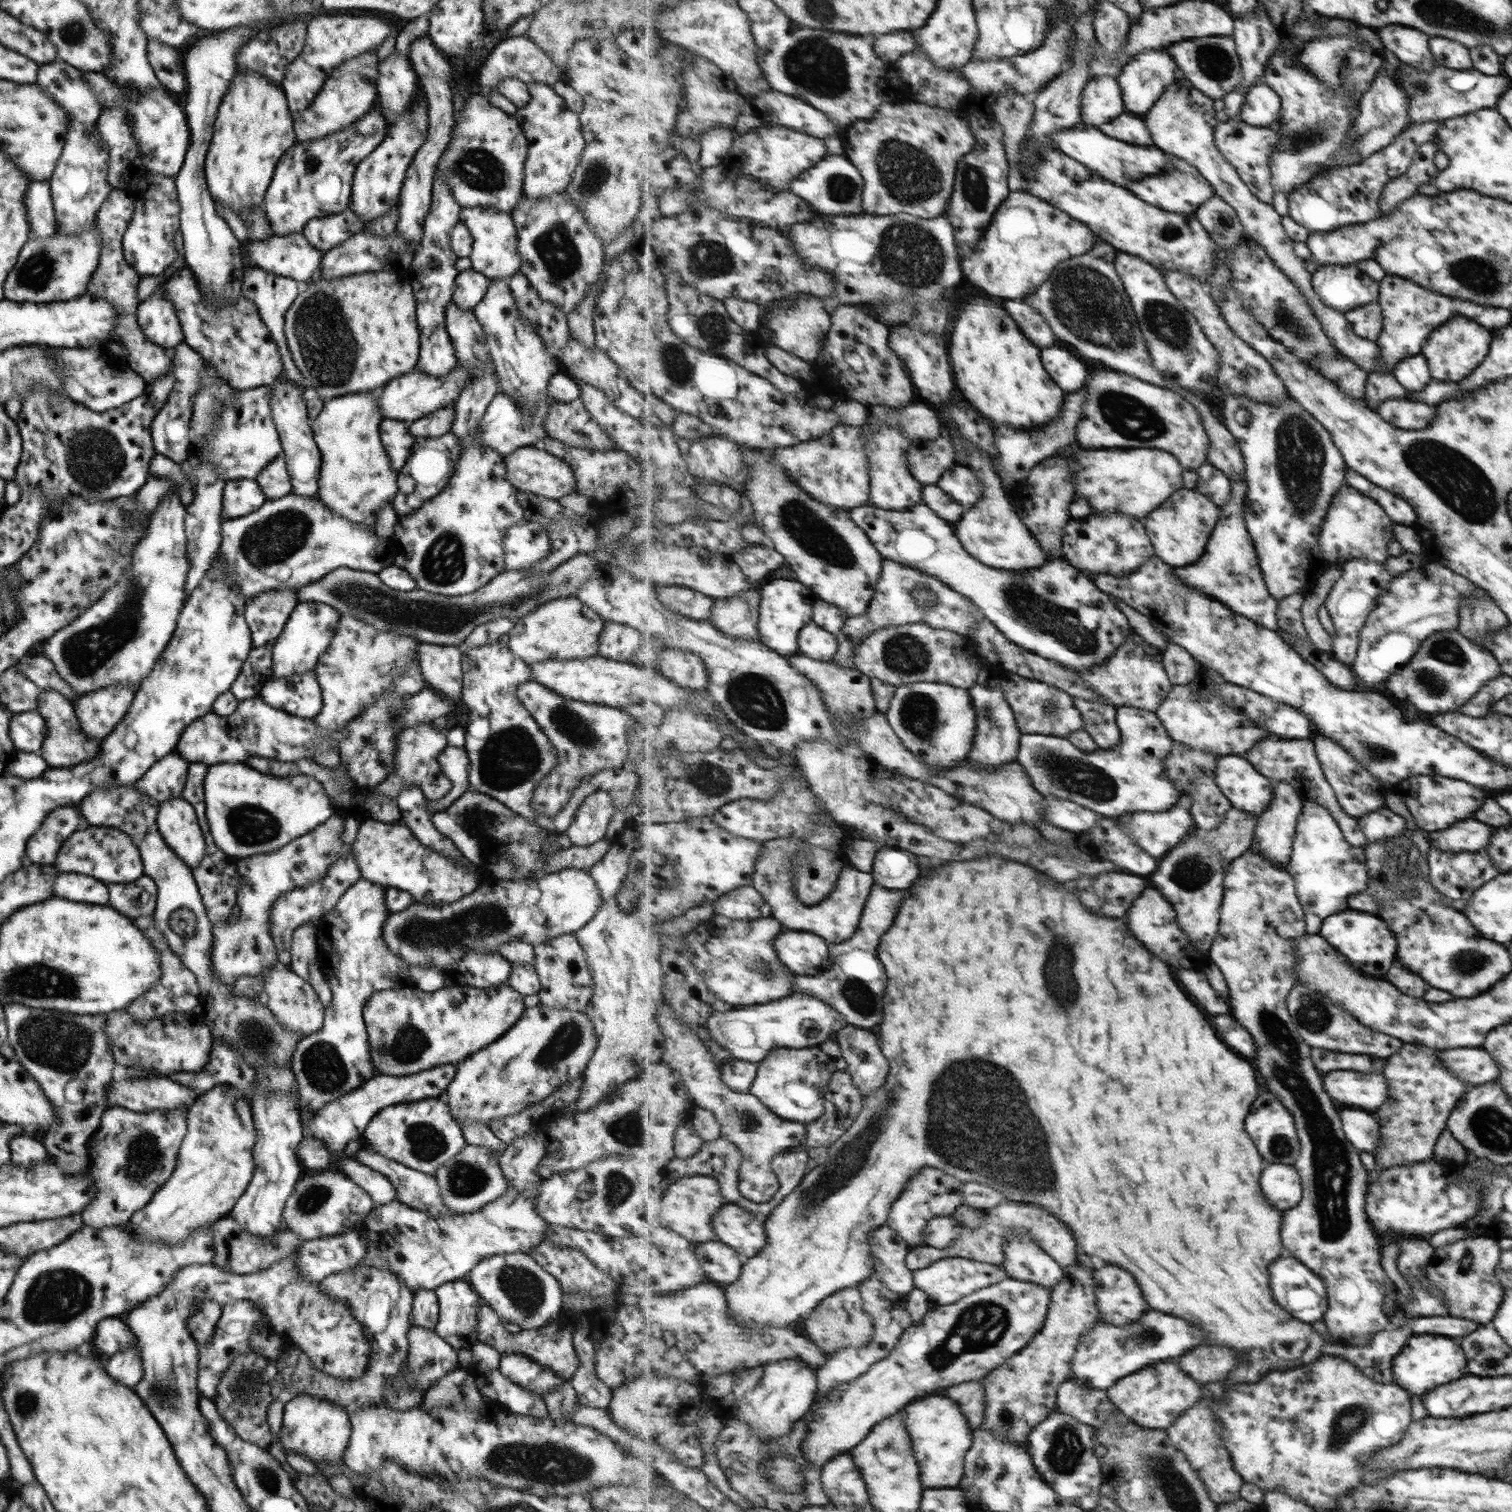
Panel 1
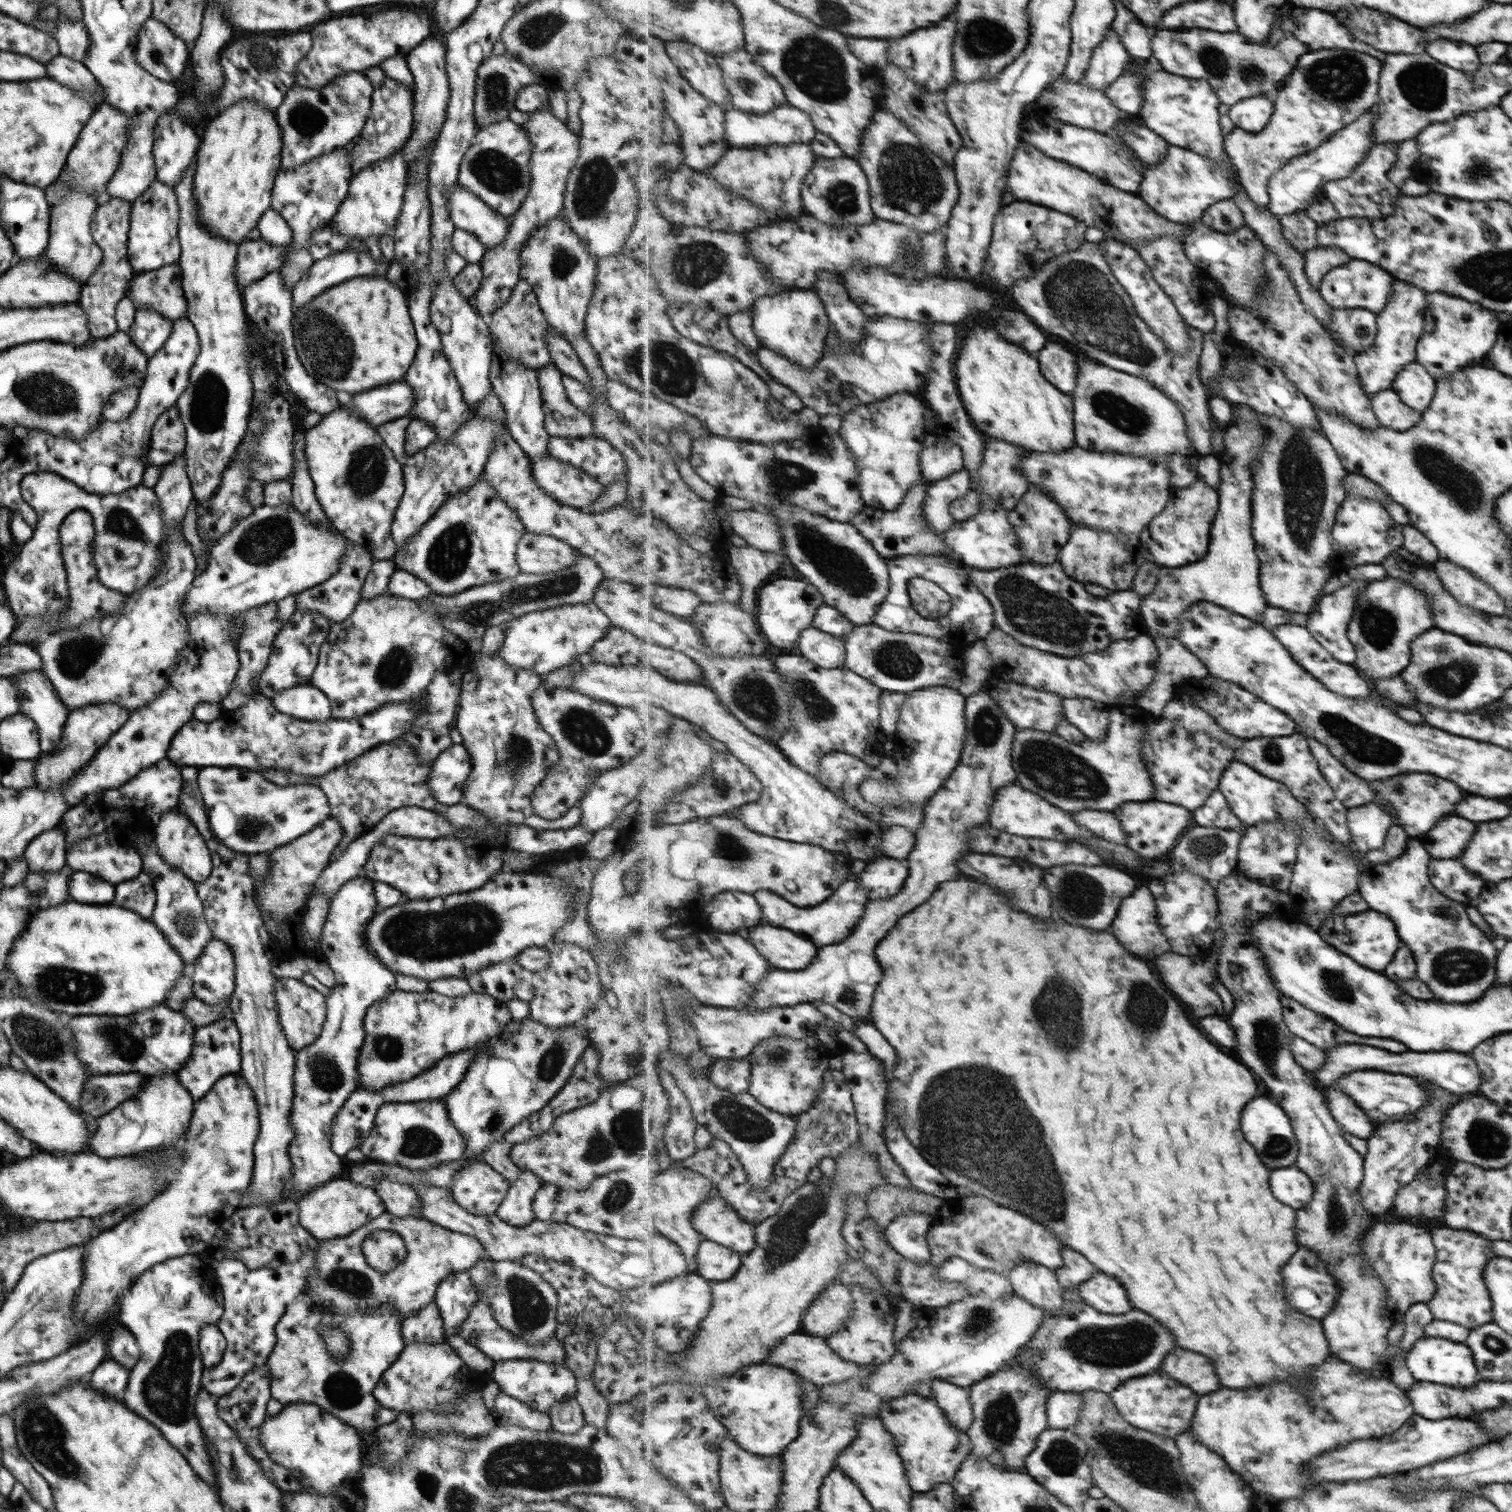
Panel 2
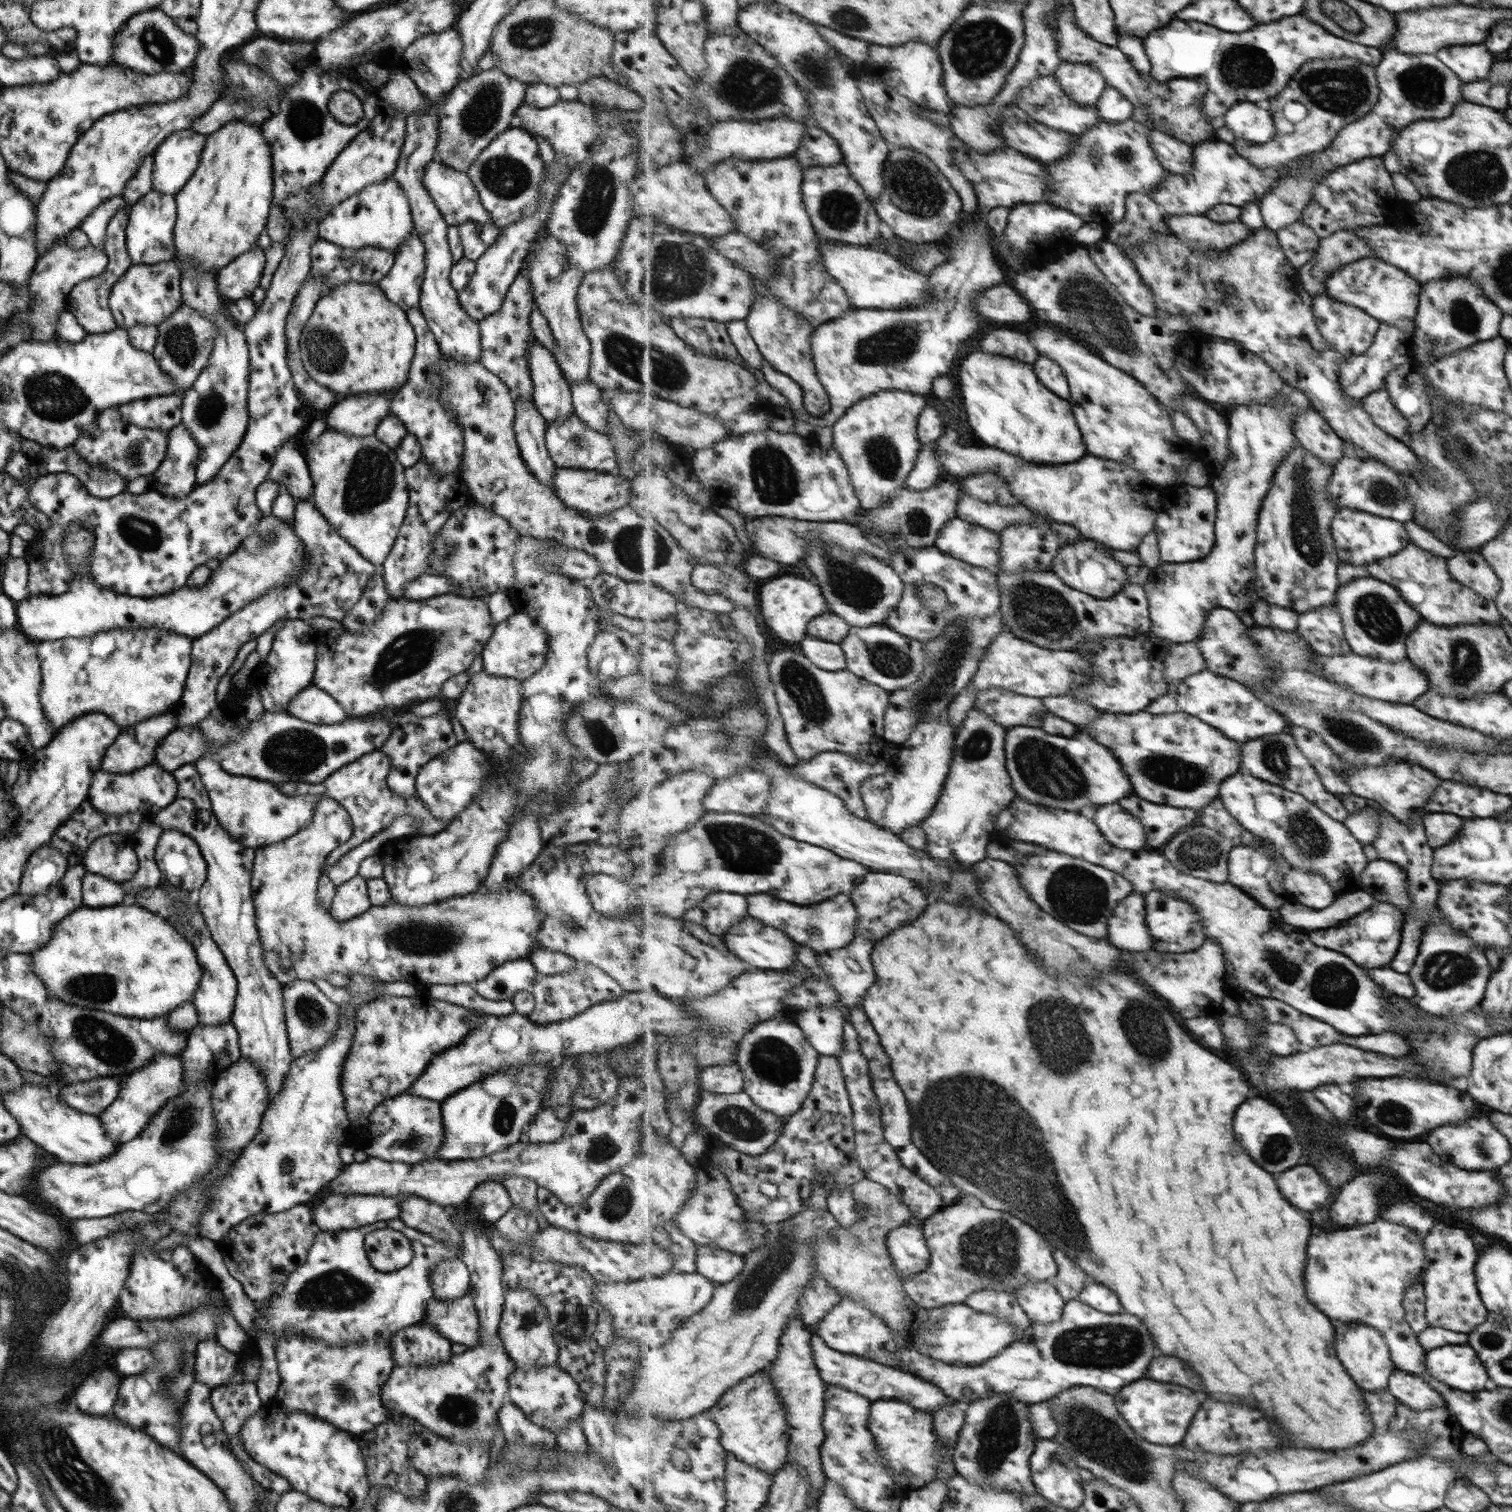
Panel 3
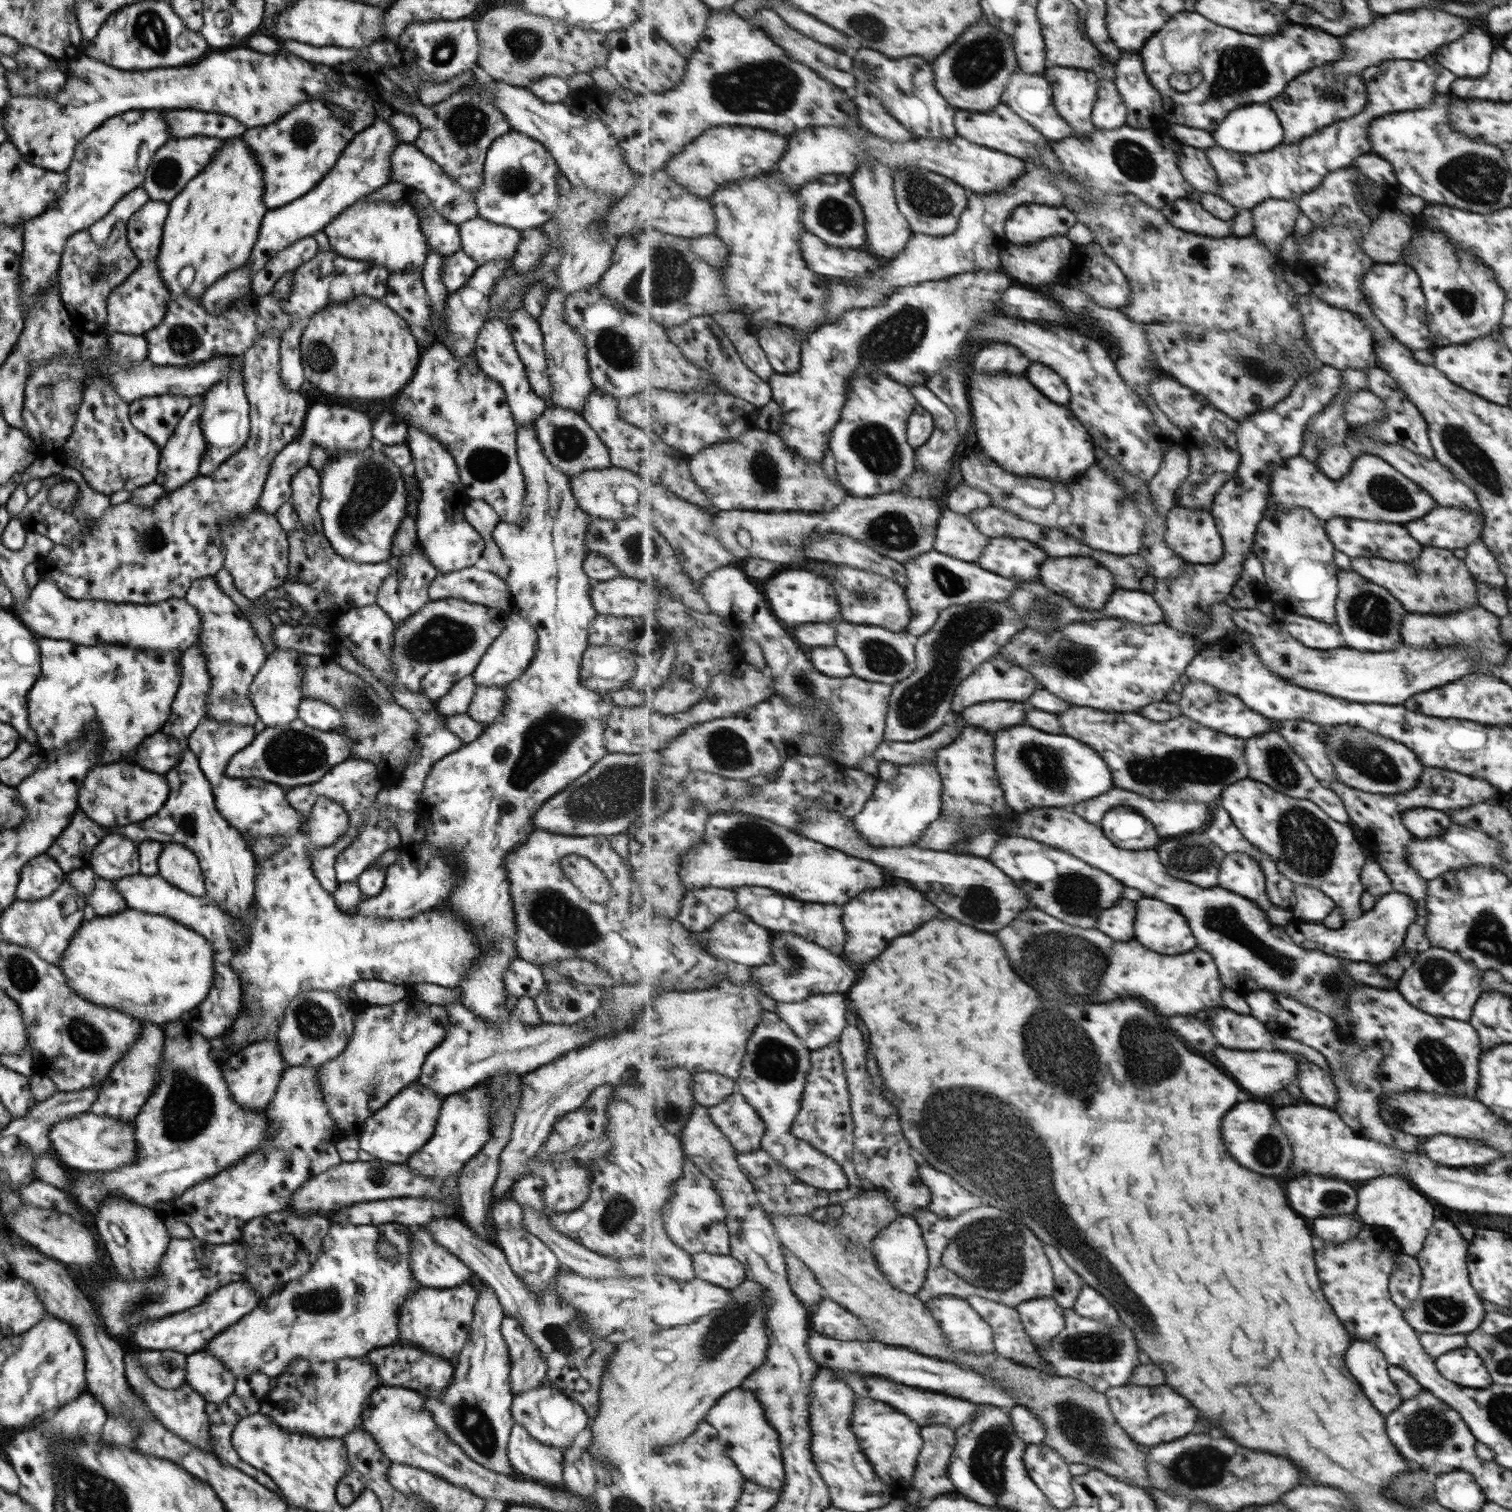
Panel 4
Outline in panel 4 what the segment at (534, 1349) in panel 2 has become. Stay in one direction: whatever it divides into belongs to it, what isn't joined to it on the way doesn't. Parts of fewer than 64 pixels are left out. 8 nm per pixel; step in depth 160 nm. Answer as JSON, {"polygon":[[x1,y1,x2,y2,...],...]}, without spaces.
{"polygon":[[467,1282,450,1289,419,1287,410,1292,398,1304,396,1342,413,1344,425,1352,434,1352,449,1360,458,1355,469,1336,469,1325,473,1316,473,1307,477,1300,475,1290]]}

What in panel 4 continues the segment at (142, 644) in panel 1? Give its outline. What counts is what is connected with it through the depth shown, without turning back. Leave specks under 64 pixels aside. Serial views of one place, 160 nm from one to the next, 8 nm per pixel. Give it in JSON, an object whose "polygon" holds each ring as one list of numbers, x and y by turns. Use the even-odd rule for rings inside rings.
{"polygon":[[201,396,191,398,191,407,183,413,174,431,171,433,166,446,162,448,158,460,158,473,154,482,160,484,166,492,173,491,198,476,198,464,205,451,205,443,199,426,199,416,201,410],[47,638,37,639,37,649,40,660,40,676,35,680,35,684,26,696,27,707,27,722,28,727,33,731,35,741,39,750,55,752,67,749,69,744,73,745,75,741,79,741,81,736,84,736,84,728,88,722,96,720,98,724,98,732,101,737,101,748,99,748,98,762,101,765,107,765,127,757,131,751,150,734,160,730,161,725,167,720,170,713,171,701,173,700,175,691,179,688,179,680,181,680,181,664,179,651,153,651,143,649,129,649,127,647,119,647,118,645,97,644,95,647,87,647,65,640,47,640]]}

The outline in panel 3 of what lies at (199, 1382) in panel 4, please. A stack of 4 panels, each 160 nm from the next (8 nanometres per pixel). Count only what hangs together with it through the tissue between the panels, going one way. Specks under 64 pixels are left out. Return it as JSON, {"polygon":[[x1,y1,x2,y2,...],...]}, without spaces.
{"polygon":[[214,1338,201,1340,194,1352,194,1380,215,1389,225,1385,237,1364,237,1354,223,1348]]}

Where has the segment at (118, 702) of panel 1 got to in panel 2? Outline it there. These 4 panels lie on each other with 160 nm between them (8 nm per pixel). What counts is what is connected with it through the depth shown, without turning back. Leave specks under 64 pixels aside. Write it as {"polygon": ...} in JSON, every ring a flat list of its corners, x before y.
{"polygon":[[111,702,87,704,70,710,65,719,61,740,59,740,56,751,49,752,49,754,40,752,32,760,34,785,38,788,60,788,62,784,67,784,70,776,73,776,84,764,93,759,98,749,103,747,109,737,127,720,128,714,128,710]]}

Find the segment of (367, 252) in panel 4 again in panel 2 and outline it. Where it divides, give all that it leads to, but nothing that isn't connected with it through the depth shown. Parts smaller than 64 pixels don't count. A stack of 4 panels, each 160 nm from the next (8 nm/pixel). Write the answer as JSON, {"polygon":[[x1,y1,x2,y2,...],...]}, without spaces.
{"polygon":[[404,148,385,159,379,159,351,176,348,182,347,198,339,204,330,220,333,232,365,240,369,236,390,234,403,205,403,191,408,178,407,167,403,163]]}

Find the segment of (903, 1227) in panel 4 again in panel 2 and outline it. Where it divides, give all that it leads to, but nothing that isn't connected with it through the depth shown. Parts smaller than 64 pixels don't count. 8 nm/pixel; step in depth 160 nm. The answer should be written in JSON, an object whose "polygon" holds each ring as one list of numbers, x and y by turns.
{"polygon":[[921,1212,900,1214,885,1232,886,1240,905,1259,929,1262,932,1257,927,1234,935,1220,934,1215]]}

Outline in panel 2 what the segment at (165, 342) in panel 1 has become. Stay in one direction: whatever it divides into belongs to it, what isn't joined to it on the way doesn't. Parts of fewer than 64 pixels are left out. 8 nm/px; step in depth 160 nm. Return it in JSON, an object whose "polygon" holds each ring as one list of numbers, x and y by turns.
{"polygon":[[137,308,127,331,130,341,146,356,157,352,170,335,172,321,158,312]]}

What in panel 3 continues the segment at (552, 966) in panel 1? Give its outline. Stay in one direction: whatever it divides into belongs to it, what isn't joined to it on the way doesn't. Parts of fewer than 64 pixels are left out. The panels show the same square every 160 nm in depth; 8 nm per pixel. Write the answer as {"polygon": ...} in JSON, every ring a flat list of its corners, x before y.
{"polygon":[[574,960,574,969,555,975,536,977,529,991,534,1000,533,1010,526,1017,535,1024,548,1025,573,1018,591,1005,614,1001,623,995,622,988,599,968,581,960]]}

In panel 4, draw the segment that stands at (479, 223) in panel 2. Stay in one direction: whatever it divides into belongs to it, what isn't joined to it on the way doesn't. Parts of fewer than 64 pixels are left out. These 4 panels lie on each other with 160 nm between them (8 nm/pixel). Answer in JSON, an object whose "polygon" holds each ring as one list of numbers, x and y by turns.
{"polygon":[[401,143,391,152,391,174,390,182,399,182,405,188,412,188,425,193,425,198,431,202,431,207,438,212,443,219,453,224,461,224,470,218,477,217,477,207,475,207,474,196,461,189,459,184,448,178,441,168,427,159,418,148,411,143]]}

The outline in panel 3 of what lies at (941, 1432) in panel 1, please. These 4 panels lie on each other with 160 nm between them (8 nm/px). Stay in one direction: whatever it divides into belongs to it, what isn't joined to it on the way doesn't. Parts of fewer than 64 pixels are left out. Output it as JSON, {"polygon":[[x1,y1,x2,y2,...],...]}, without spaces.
{"polygon":[[879,1400,872,1402,870,1410,871,1432,877,1436,878,1451,893,1468,896,1480,905,1488,918,1489,936,1480,938,1464,947,1457,953,1460,955,1447,946,1446,934,1431,934,1415,913,1408,905,1402]]}

